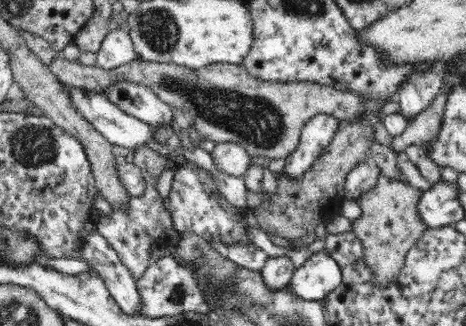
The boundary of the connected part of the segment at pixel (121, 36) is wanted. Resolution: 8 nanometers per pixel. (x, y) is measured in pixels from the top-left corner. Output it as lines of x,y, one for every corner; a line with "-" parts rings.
113,27
96,52
96,64
105,70
117,68
139,58
130,34
124,27

